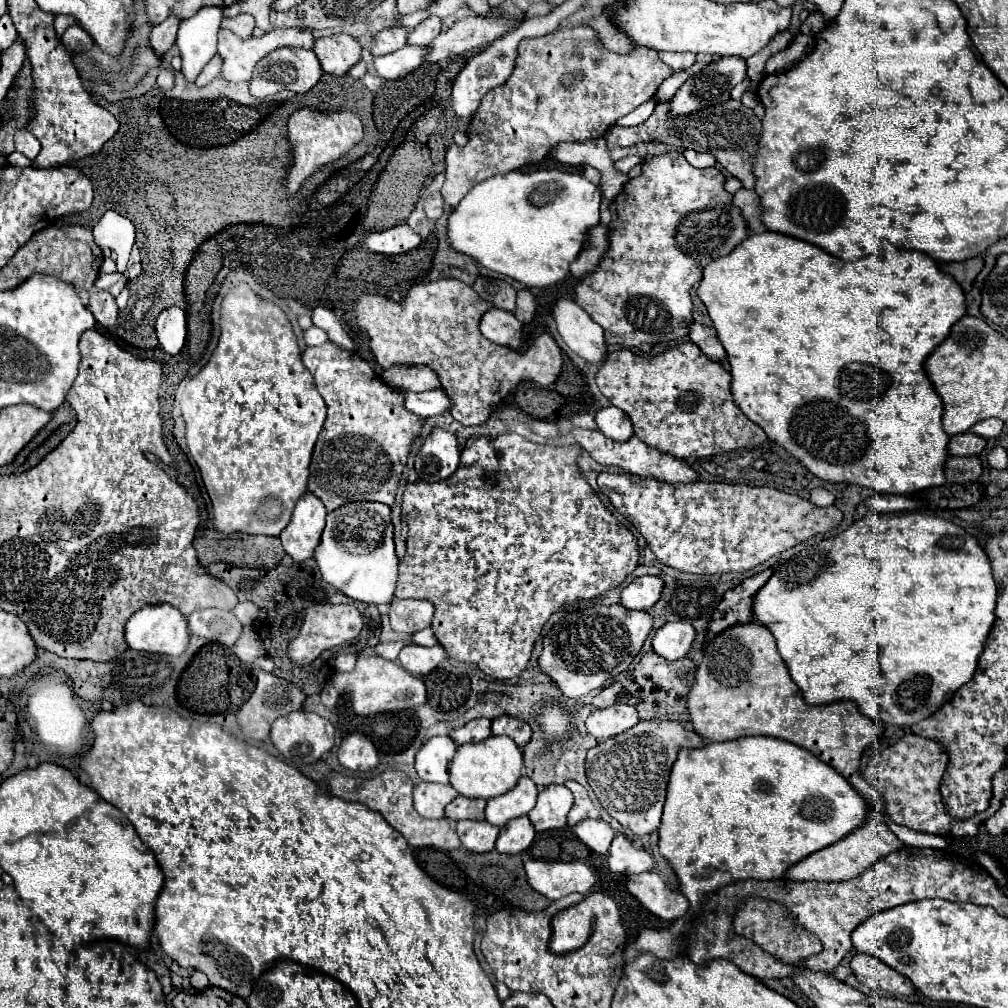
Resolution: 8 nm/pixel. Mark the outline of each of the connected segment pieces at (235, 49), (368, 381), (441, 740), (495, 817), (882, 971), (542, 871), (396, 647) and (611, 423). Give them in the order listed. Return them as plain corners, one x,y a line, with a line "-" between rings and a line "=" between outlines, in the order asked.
276,28
276,30
270,30
266,32
264,36
256,38
256,36
250,36
246,40
240,40
234,32
230,30
220,30
218,32
218,56
222,58
222,70
220,70
220,76
226,80
226,82
246,82
250,80
252,76
252,70
256,66
256,62
260,58
264,58
264,54
276,50
276,48
282,48
282,46
300,46
300,48
306,48
306,50
312,50
314,46
314,36
312,32
306,28
=
330,340
324,342
322,346
306,348
302,352
302,362
312,372
316,386
328,406
328,416
312,454
310,480
308,480
310,492
322,500
328,512
340,508
346,502
356,502
356,500
376,500
392,506
396,498
400,474
410,454
410,442
418,436
424,418
408,412
402,404
404,398
398,396
388,386
384,386
384,382
374,374
374,370
366,360
362,360
358,354
342,350
338,344
=
432,736
416,754
416,772
424,782
448,784
448,768
456,754
450,736
=
522,776
516,788
512,788
512,792
488,800
486,820
494,826
504,826
512,818
526,816
534,808
536,796
538,796
536,784
528,776
=
858,952
850,962
852,974
858,978
858,982
866,984
872,990
884,990
894,996
910,996
914,994
912,982
880,962
878,958
872,958
872,954
=
528,860
524,864
528,884
544,894
550,900
560,900
572,892
588,894
592,884
596,882
592,870
576,860
576,862
544,862
544,860
=
404,640
380,642
380,644
376,646
376,652
378,652
382,658
386,658
386,660
396,660
396,658
398,658
398,652
404,648
404,644
408,644
408,642
404,642
=
616,406
602,408
596,414
596,424
598,424
598,430
602,430
612,440
628,440
634,434
628,414
624,414

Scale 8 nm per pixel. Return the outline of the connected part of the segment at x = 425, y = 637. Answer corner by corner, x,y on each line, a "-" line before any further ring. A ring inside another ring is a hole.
424,628
424,630
416,632
416,634
412,634
408,638
408,642
410,644
420,644
420,646
434,646
434,644
438,644
438,640
434,638
434,634
432,634
430,628

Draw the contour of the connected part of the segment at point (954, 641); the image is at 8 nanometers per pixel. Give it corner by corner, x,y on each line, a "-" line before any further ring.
868,512
864,518
852,522
844,532
824,538
818,544
812,544
808,548
802,548
796,556
790,556
788,560
780,562
774,568
774,574
770,580
762,586
760,592
756,592
756,598
752,602
752,620
756,624
766,626
772,636
776,638
778,652
786,666
790,668
792,680
798,684
804,700
812,706
816,704
832,704
840,700
850,700
858,706
862,714
876,722
884,724
898,724
898,726
910,726
916,724
928,716
932,716
942,704
946,704
954,692
964,686
976,672
978,656
986,644
986,636
996,620
994,608
996,608
996,582
992,578
990,560
978,540
956,526
954,522
945,520
936,515
925,512
907,512
901,514
878,514

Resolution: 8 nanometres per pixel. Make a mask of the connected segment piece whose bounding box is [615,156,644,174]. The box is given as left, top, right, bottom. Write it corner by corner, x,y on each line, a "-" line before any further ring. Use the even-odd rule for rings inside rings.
627,156
615,163
618,171
627,174
632,167
638,164
642,164
644,159
639,156

